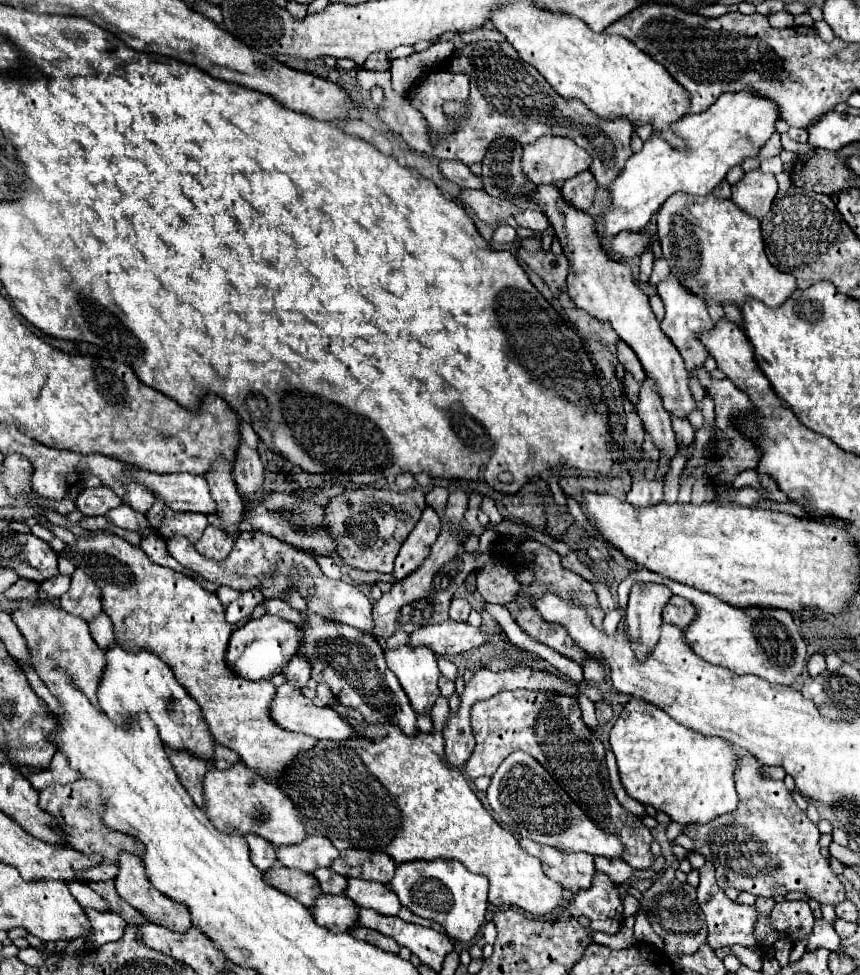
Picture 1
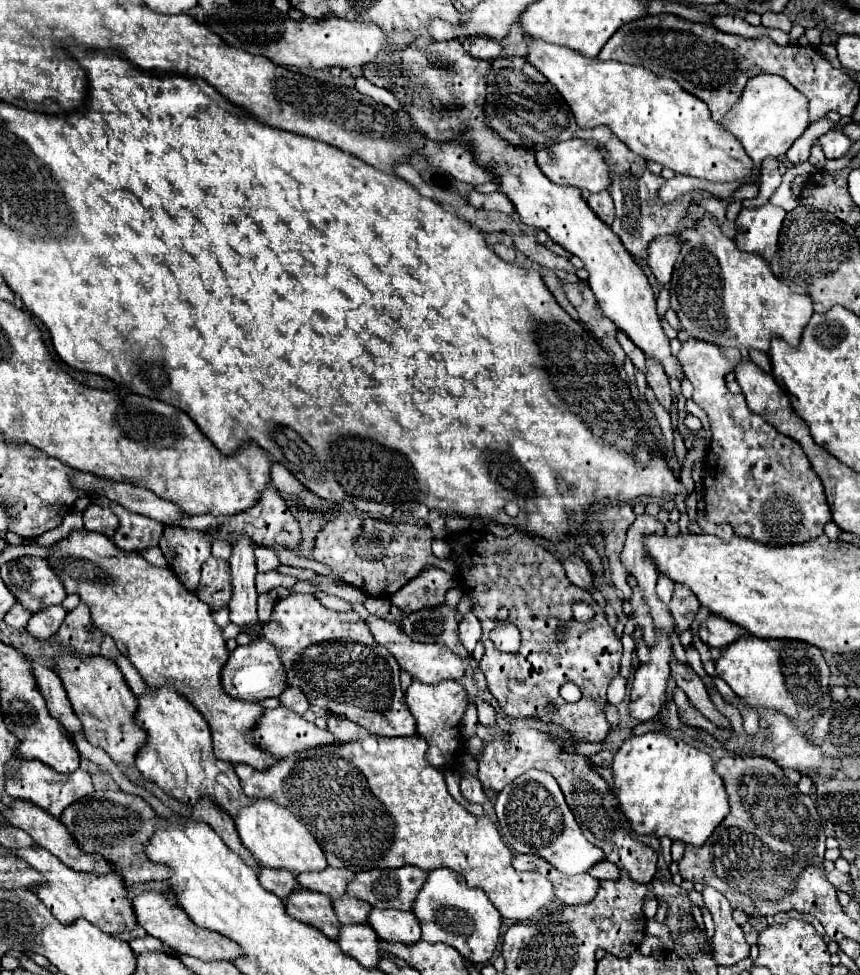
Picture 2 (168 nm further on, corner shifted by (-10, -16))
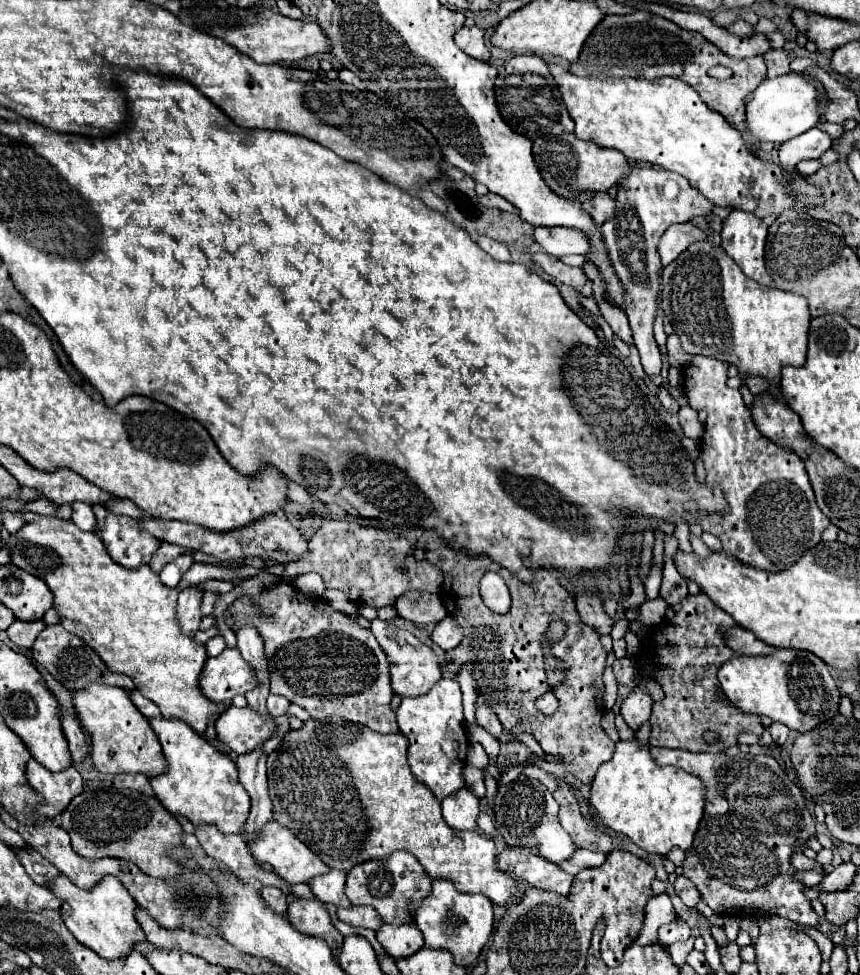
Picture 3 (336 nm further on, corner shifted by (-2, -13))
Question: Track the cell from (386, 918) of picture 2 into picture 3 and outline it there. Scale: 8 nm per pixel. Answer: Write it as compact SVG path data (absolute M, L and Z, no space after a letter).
M383 923L377 933L377 941L383 945L385 953L391 955L393 959L409 957L411 953L417 953L419 947L425 945L423 935L419 933L419 929L415 925L395 927L395 925Z

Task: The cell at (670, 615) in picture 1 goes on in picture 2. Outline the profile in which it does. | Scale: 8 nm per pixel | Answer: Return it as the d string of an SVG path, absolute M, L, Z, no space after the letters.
M709 614L701 624L699 624L699 638L701 642L705 642L709 648L723 648L727 644L731 644L733 640L741 638L743 634L747 634L741 626L735 626L733 622Z

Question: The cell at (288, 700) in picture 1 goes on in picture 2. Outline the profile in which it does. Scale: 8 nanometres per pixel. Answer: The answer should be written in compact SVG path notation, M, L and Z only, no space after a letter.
M285 706L267 710L259 718L253 738L255 744L275 756L289 756L291 752L331 746L335 742L335 736L329 730L315 726L315 722L305 720L301 714L291 712Z

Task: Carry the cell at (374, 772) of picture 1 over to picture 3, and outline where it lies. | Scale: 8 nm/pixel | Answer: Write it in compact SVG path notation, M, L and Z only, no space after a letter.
M331 717L325 721L317 721L317 719L309 719L303 723L301 729L297 731L289 731L295 733L295 741L281 741L281 745L269 755L267 761L267 775L269 775L269 793L271 793L271 801L273 801L273 819L279 821L279 825L291 829L319 859L323 859L331 869L343 869L349 871L355 865L375 859L375 857L387 857L393 851L409 851L413 853L419 863L423 865L423 869L427 871L427 875L431 879L449 879L455 883L455 889L461 893L483 893L487 895L495 905L505 905L509 901L511 895L517 893L517 881L509 875L497 869L497 859L495 859L495 843L491 839L485 839L481 833L477 831L453 831L441 817L441 805L435 797L431 797L431 791L417 783L415 777L411 775L411 769L407 765L407 737L401 733L393 733L393 735L381 735L377 731L367 729L365 725L355 725L351 721L343 721L341 717Z

